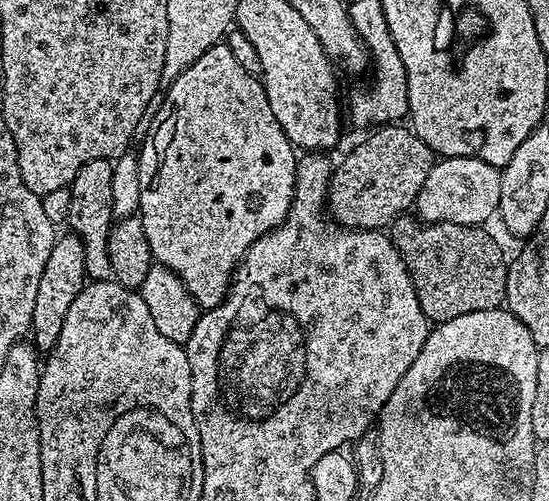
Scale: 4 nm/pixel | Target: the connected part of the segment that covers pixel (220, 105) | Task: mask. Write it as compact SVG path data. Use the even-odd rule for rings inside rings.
M221 41L216 46L206 49L202 57L194 61L189 68L163 92L164 104L155 108L152 119L152 132L144 143L144 148L139 148L139 161L141 173L141 199L139 216L142 229L146 229L146 241L150 241L153 260L163 267L175 271L176 276L184 282L188 291L194 297L196 304L204 311L214 309L228 296L228 289L234 282L234 276L244 254L263 235L269 235L279 223L284 222L292 201L296 198L296 168L298 166L298 151L292 146L286 133L282 133L282 125L278 125L278 117L270 109L270 101L266 101L264 84L257 76L250 74L238 61L234 61L234 53L230 53L227 42Z

